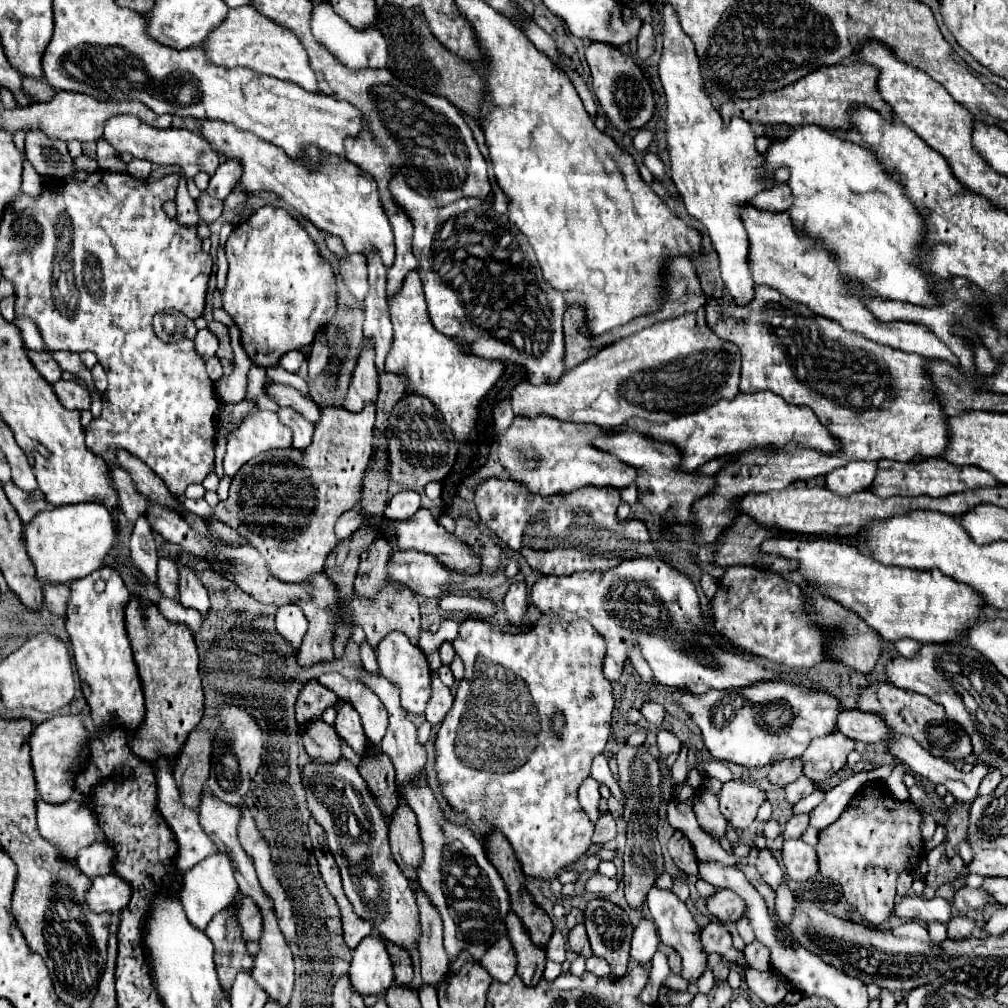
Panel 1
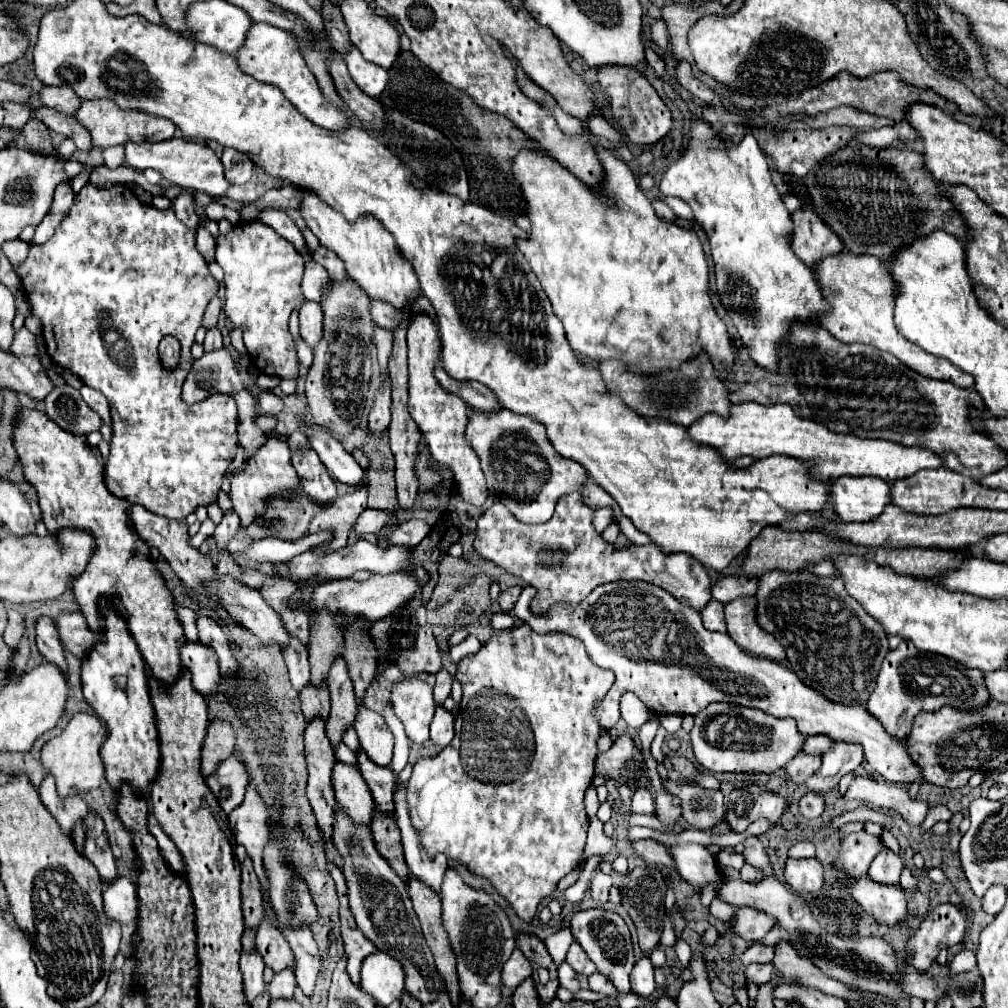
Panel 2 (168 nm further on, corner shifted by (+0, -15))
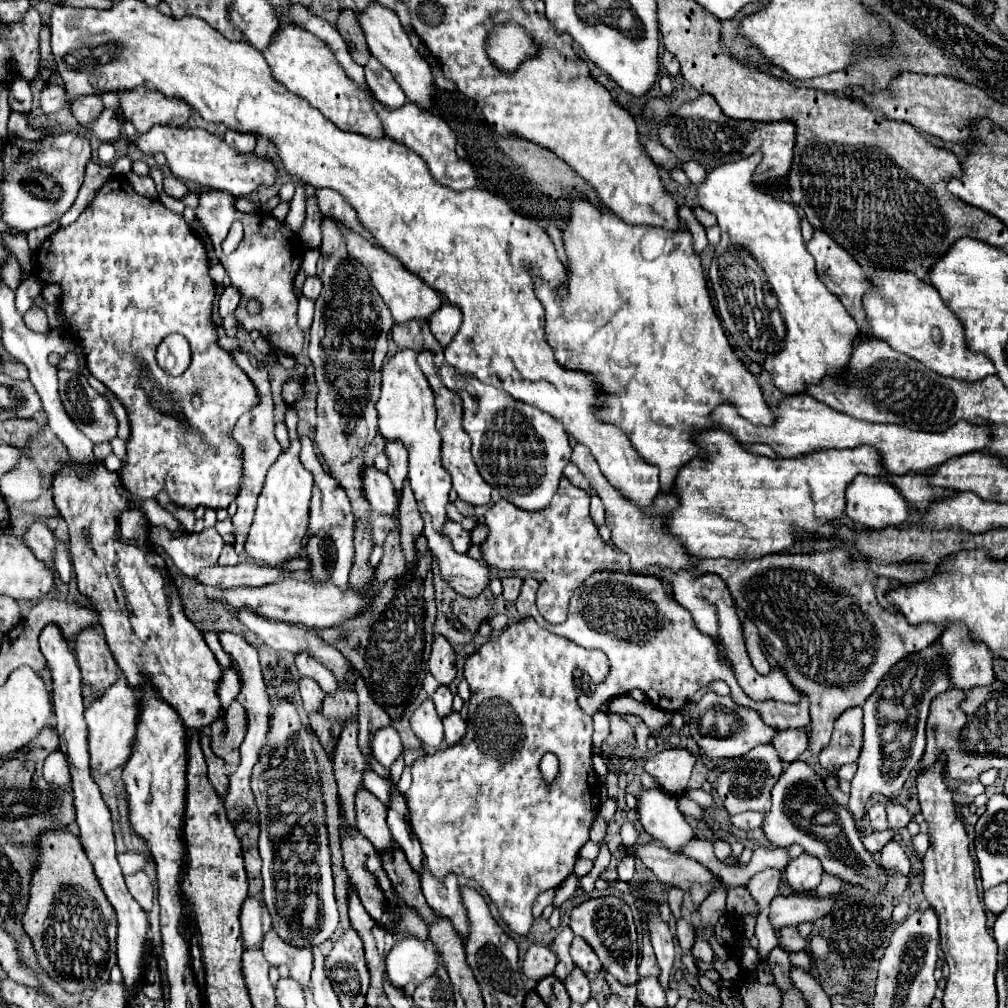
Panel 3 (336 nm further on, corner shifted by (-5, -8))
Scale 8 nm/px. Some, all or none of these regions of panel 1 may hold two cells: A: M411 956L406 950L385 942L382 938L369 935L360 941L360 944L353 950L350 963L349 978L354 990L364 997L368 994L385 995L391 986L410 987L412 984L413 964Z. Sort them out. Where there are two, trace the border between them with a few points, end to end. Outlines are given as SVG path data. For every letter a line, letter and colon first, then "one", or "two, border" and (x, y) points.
A: two, border (385, 942), (391, 963), (395, 984)

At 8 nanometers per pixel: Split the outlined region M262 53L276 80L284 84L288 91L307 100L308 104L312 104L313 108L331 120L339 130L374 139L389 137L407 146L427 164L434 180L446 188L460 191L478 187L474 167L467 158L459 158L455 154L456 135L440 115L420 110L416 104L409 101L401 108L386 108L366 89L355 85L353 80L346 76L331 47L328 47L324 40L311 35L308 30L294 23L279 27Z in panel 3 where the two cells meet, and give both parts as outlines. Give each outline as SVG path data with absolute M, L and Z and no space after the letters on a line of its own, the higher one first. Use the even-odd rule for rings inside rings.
M293 23L279 27L262 53L276 80L284 84L288 91L307 100L308 104L312 104L313 108L331 120L339 130L362 134L367 138L387 137L385 127L375 112L372 95L346 76L343 66L324 40Z
M372 97L372 102L375 112L377 112L381 123L385 127L387 137L399 142L399 144L403 144L403 146L407 146L409 150L418 154L427 164L436 182L455 191L478 187L474 167L467 158L459 158L455 154L456 135L440 115L420 110L416 104L409 101L397 109L386 108L384 104L380 104L374 97Z

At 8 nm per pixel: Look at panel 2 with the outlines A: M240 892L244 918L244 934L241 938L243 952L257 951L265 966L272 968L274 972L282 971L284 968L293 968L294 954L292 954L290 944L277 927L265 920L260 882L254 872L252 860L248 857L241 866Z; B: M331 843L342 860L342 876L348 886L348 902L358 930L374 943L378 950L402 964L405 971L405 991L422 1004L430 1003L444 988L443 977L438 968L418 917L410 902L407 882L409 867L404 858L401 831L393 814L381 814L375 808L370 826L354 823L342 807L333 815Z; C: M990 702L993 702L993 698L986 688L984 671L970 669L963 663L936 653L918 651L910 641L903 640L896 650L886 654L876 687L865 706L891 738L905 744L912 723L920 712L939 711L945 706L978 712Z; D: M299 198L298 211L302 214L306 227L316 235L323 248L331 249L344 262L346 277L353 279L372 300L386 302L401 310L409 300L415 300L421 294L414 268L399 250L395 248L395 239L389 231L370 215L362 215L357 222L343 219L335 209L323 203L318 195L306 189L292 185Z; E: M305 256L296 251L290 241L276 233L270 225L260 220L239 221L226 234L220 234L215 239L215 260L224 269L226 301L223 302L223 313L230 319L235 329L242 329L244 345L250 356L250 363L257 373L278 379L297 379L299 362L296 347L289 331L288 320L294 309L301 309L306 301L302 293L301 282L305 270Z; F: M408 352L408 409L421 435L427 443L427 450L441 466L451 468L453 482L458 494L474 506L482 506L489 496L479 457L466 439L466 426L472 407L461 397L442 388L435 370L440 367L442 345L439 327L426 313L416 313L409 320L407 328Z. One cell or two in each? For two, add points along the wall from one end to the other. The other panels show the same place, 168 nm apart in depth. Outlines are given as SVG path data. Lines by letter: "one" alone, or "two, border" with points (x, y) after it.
A: two, border (264, 920), (255, 928), (255, 949)
B: two, border (370, 826), (374, 846), (378, 853), (389, 864), (390, 868), (406, 882)
C: one
D: one
E: one
F: one

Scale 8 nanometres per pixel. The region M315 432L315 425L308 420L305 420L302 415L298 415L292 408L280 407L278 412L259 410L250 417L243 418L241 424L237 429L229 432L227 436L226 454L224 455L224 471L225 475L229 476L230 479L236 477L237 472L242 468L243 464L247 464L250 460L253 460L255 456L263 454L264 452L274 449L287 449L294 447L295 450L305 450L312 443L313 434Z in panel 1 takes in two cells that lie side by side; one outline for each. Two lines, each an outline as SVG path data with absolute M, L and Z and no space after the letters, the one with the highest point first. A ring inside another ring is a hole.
M280 407L277 414L280 417L280 421L292 430L292 447L298 451L308 448L312 443L315 425L305 420L302 415L298 415L298 412L295 412L292 408Z
M259 410L252 416L243 418L239 427L229 432L226 454L223 459L225 475L233 479L243 464L247 464L247 462L253 460L255 456L274 449L291 448L292 443L292 430L280 421L279 415L273 411Z

